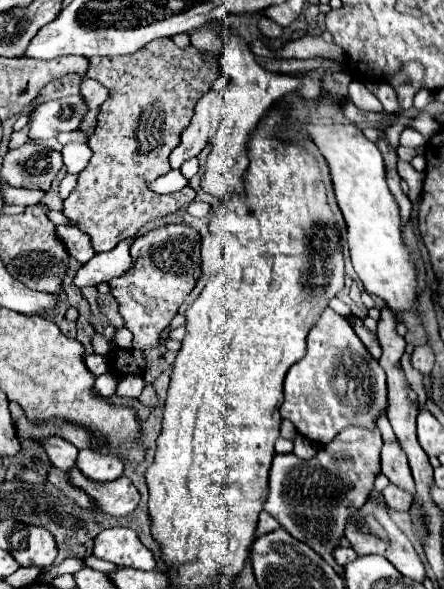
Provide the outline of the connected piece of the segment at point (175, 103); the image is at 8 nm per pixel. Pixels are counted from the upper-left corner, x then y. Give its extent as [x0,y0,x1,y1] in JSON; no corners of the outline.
[63,38,219,252]

